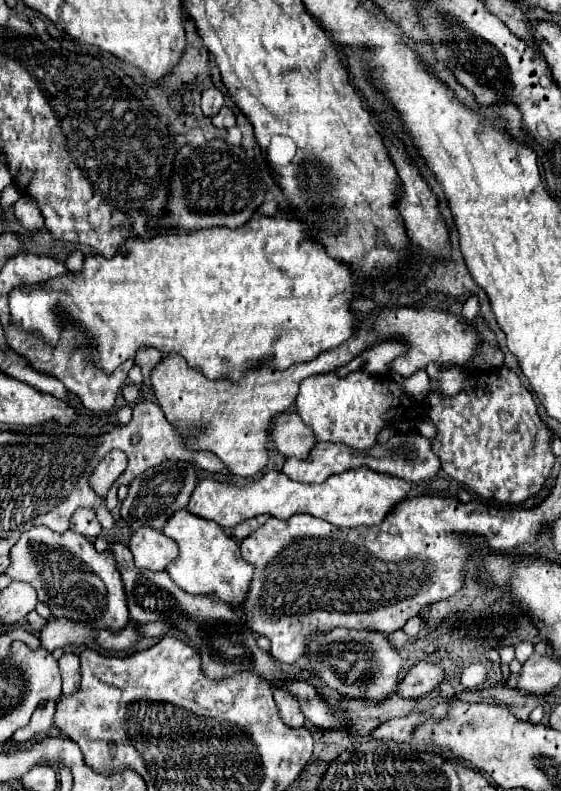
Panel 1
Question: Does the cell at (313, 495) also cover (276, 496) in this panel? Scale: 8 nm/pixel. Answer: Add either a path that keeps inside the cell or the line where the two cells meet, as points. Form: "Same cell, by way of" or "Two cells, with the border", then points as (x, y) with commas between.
Same cell, by way of (296, 486)

